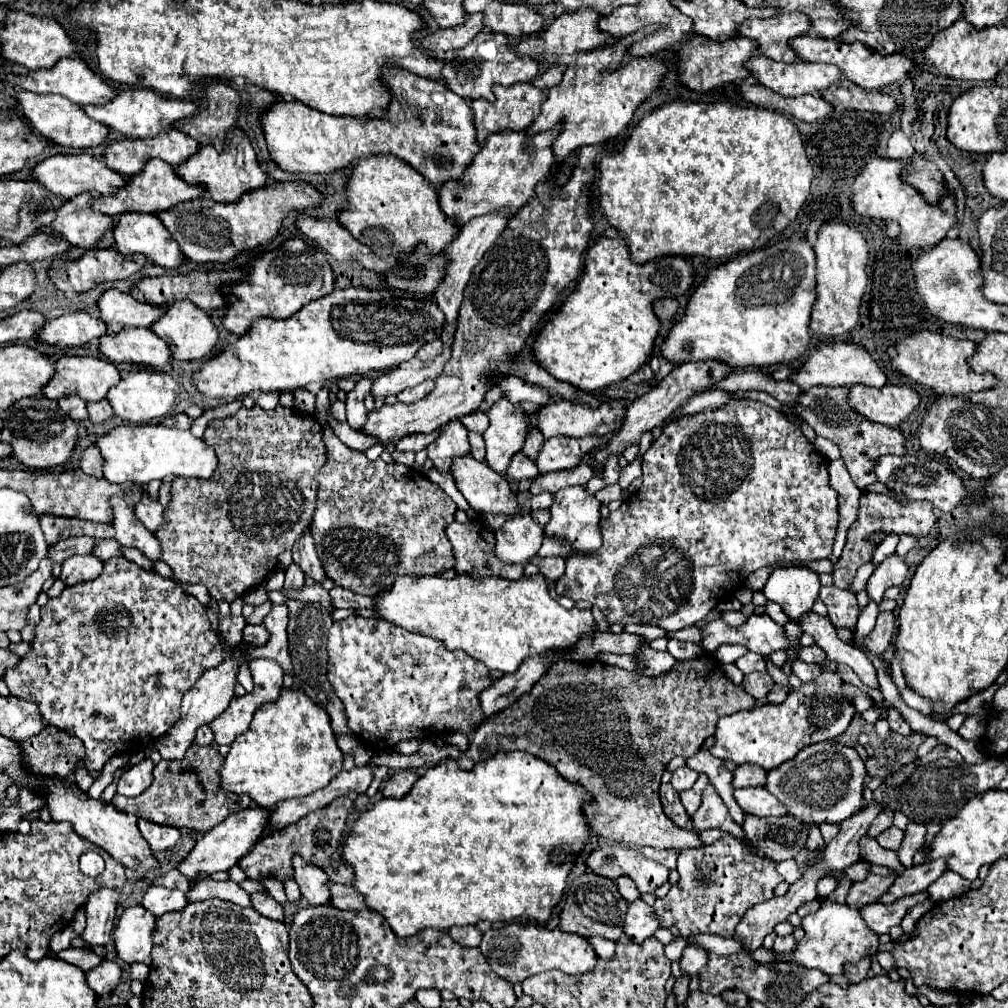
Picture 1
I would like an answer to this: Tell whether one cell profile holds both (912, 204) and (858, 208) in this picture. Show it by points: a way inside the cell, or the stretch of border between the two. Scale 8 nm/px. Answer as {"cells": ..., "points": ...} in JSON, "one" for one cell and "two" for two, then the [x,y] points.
{"cells":"one","points":[[885,200]]}

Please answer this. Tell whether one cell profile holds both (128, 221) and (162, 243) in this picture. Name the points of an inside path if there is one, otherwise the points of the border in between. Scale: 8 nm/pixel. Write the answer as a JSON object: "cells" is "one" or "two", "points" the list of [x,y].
{"cells":"one","points":[[129,240]]}

